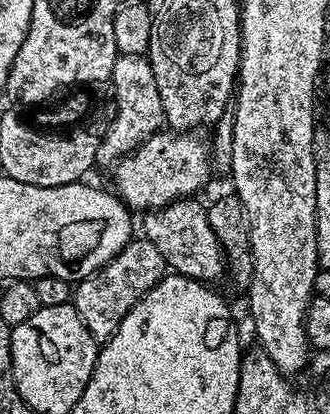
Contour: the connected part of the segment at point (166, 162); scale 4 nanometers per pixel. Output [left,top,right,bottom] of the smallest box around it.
[116,132,209,212]

